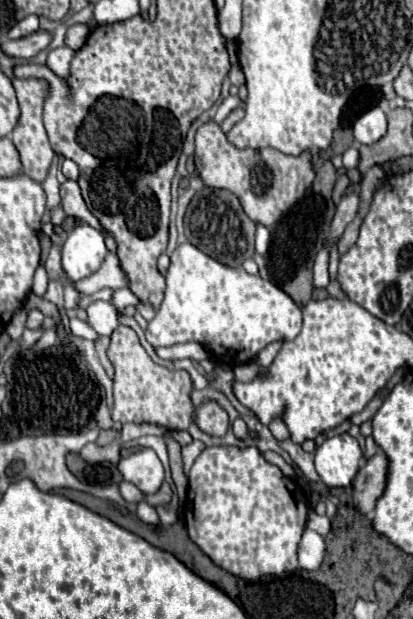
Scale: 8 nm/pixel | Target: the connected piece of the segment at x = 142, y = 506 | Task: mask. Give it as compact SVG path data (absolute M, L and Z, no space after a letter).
M138 502L138 510L136 510L138 518L146 524L158 524L158 516L156 516L156 510L148 504L148 502Z

